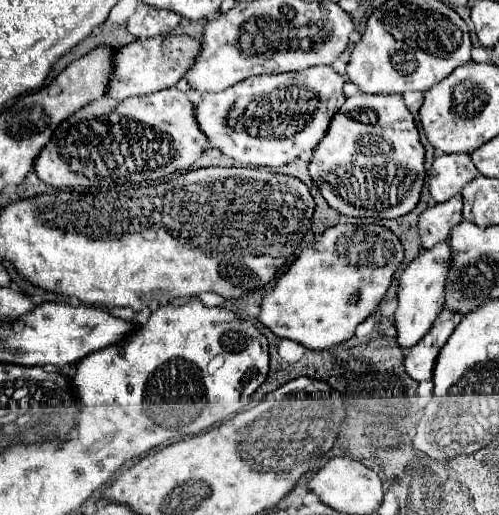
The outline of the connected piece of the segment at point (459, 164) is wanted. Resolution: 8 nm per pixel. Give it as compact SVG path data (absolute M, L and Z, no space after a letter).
M439 153L431 167L431 197L441 203L459 195L467 181L473 181L479 175L471 157L467 153L445 155Z

